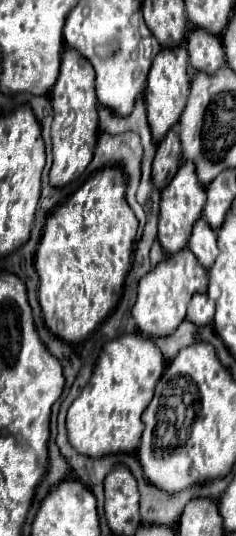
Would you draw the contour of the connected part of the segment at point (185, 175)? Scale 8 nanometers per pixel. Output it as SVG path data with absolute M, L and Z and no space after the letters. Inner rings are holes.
M184 162L172 182L162 190L160 202L160 222L158 222L158 242L166 254L176 254L182 250L190 238L194 222L202 216L202 208L206 204L206 192L196 178L196 170L192 162Z

